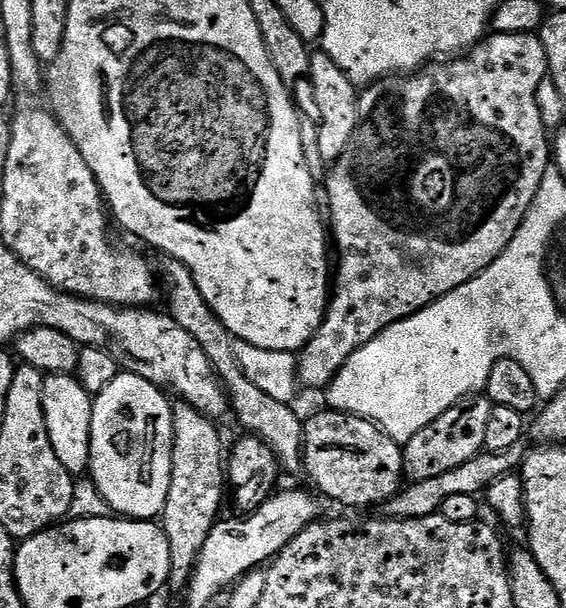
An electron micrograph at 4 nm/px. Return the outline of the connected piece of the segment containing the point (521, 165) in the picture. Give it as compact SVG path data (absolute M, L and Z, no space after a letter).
M493 33L477 42L463 56L433 61L407 76L385 77L381 81L373 82L360 94L360 122L356 125L352 145L328 174L328 214L332 217L330 238L334 243L334 285L330 290L324 323L298 354L301 387L309 386L312 390L323 391L336 379L336 373L346 364L346 360L350 360L350 356L358 352L358 348L370 344L370 340L377 338L383 330L396 322L414 316L432 302L454 292L454 288L466 284L471 278L490 268L490 264L494 264L498 256L502 256L502 252L518 232L542 184L542 176L546 176L546 168L550 165L550 134L548 138L547 132L544 131L544 114L540 111L539 100L536 99L540 85L546 82L547 78L546 48L542 48L539 33Z

